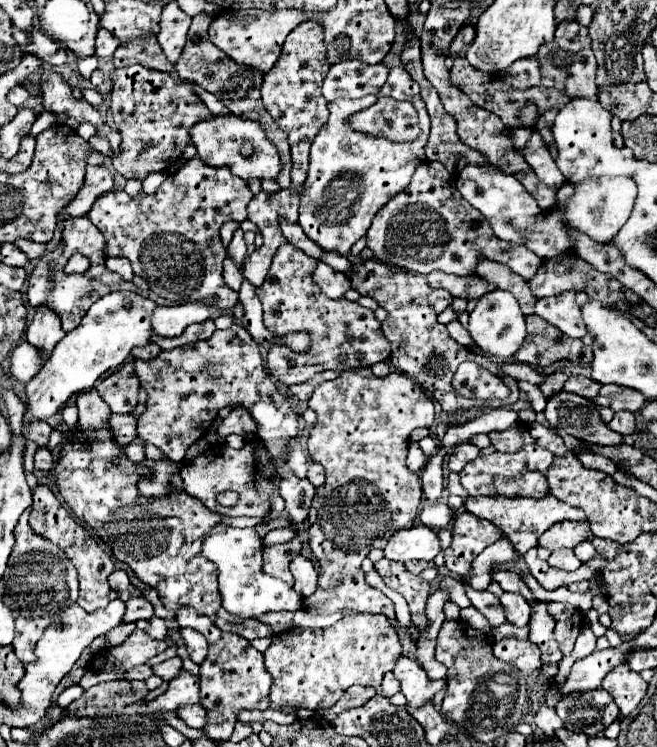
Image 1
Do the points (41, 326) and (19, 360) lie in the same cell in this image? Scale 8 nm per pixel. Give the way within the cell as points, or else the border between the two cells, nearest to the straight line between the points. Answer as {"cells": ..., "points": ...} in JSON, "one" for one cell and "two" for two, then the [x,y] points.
{"cells":"two","points":[[24,340],[30,343],[31,346],[34,346],[36,347],[36,349],[39,349],[42,352],[42,355],[45,358],[47,358]]}

